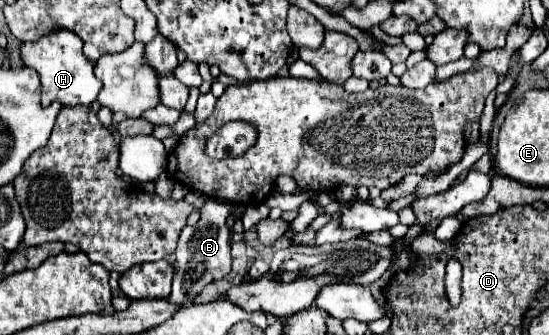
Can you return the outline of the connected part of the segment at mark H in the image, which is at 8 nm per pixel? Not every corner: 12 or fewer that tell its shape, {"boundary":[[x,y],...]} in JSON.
{"boundary":[[58,30],[24,42],[42,104],[90,106],[102,88],[82,40]]}

